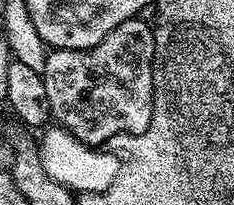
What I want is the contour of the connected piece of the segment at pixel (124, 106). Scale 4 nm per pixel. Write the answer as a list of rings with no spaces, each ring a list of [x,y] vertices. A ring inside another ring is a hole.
[[[144,18],[122,22],[89,48],[53,48],[42,67],[52,120],[84,144],[104,146],[116,136],[144,132],[152,117],[149,60],[152,24]]]

